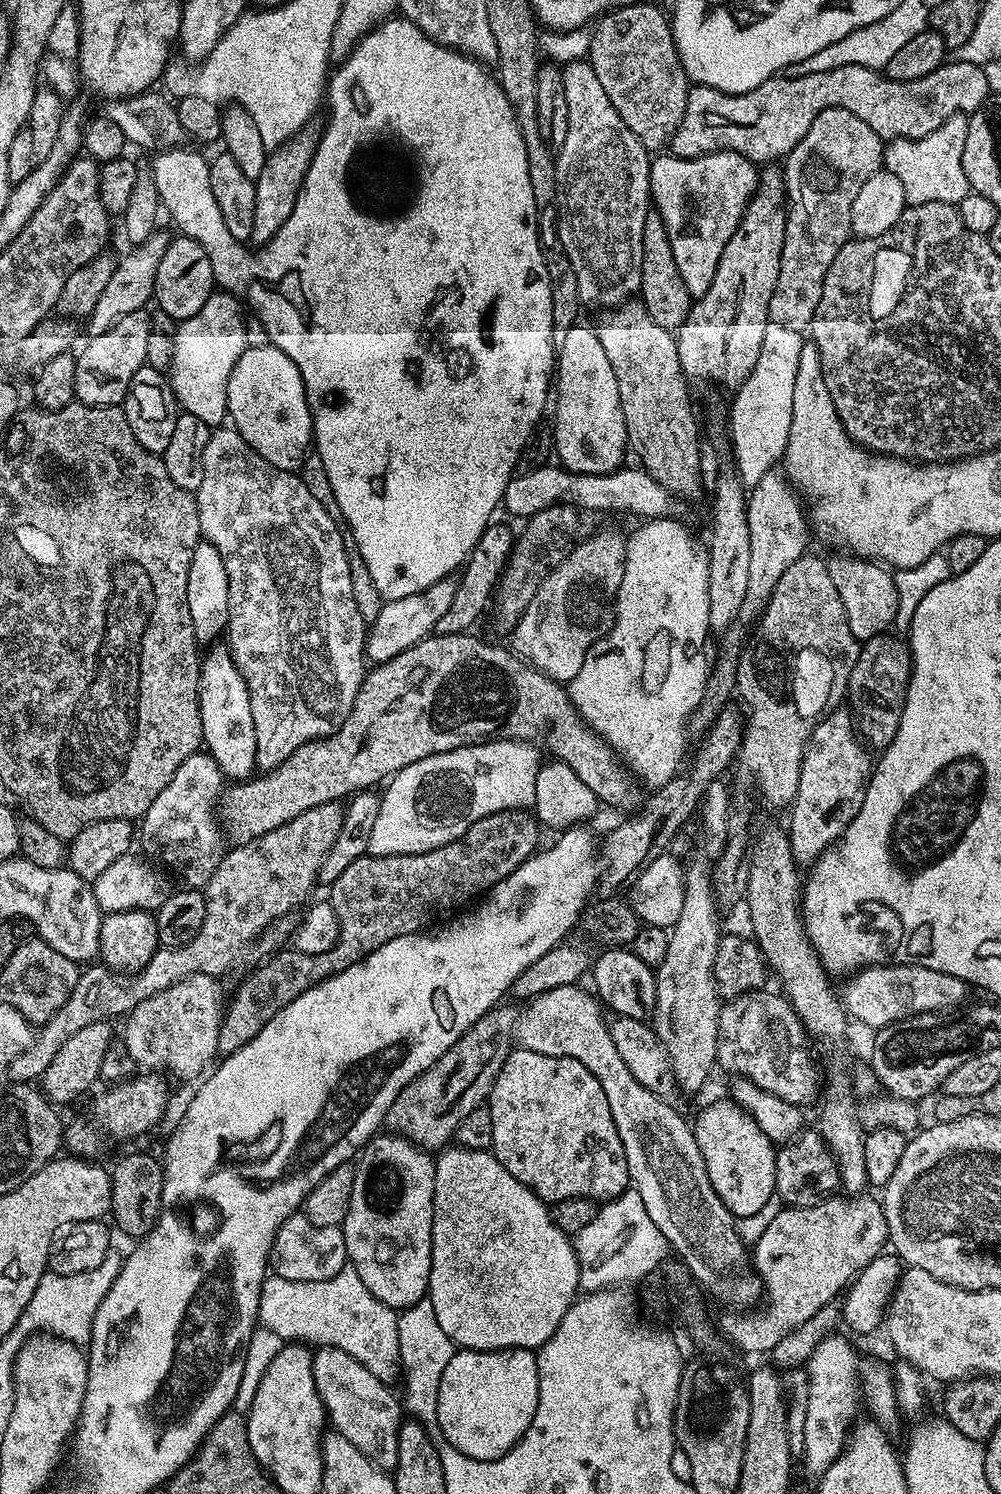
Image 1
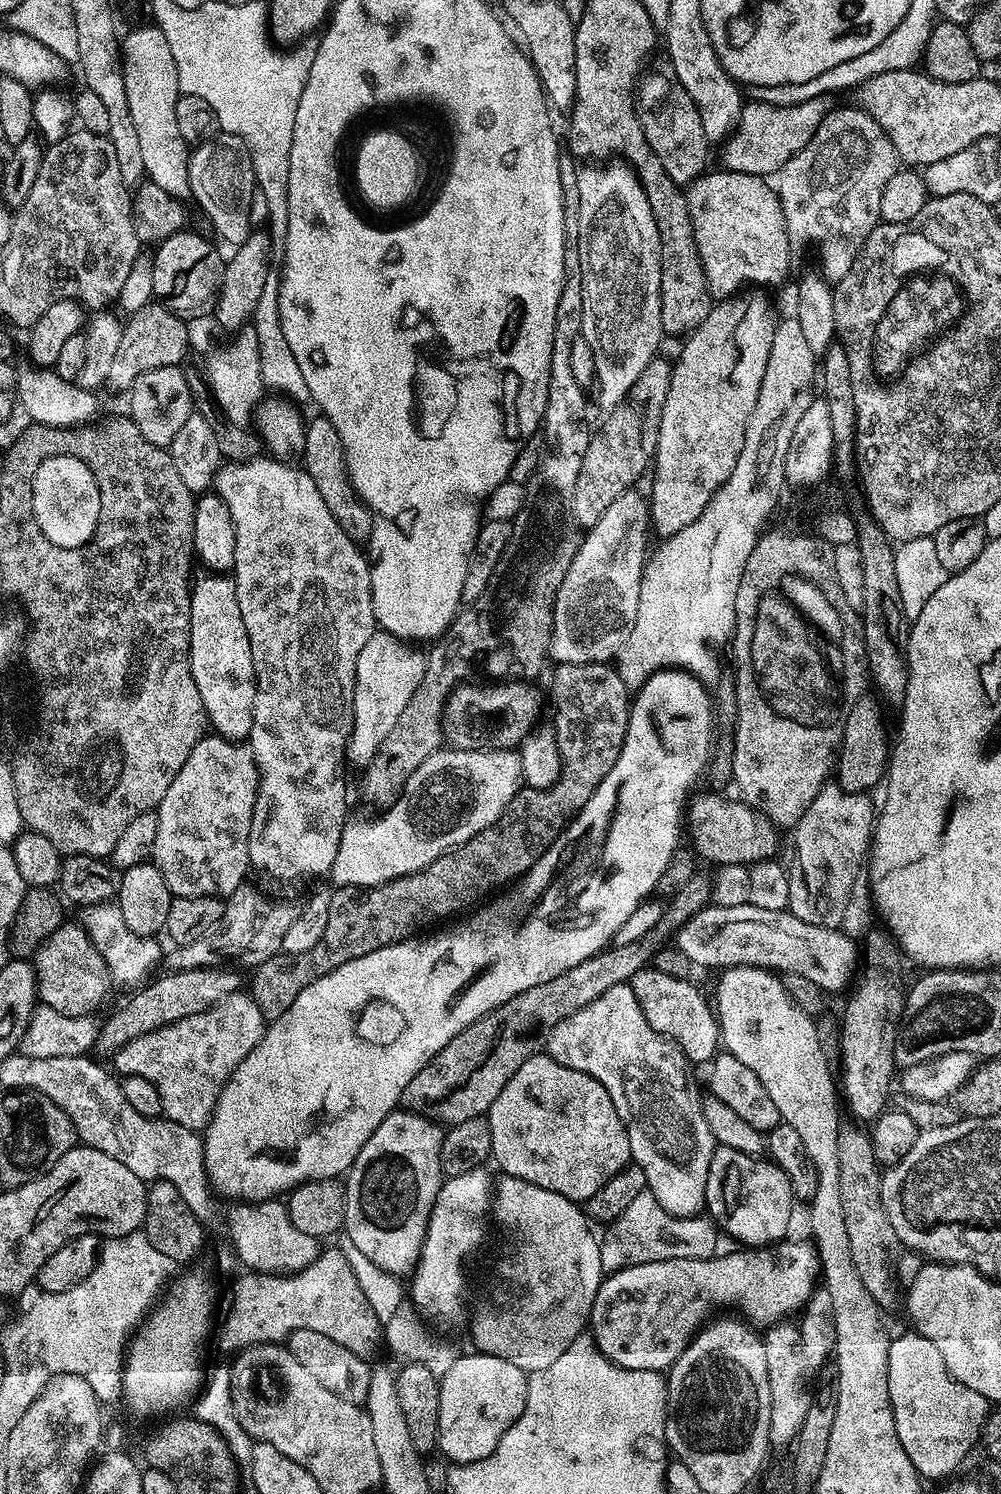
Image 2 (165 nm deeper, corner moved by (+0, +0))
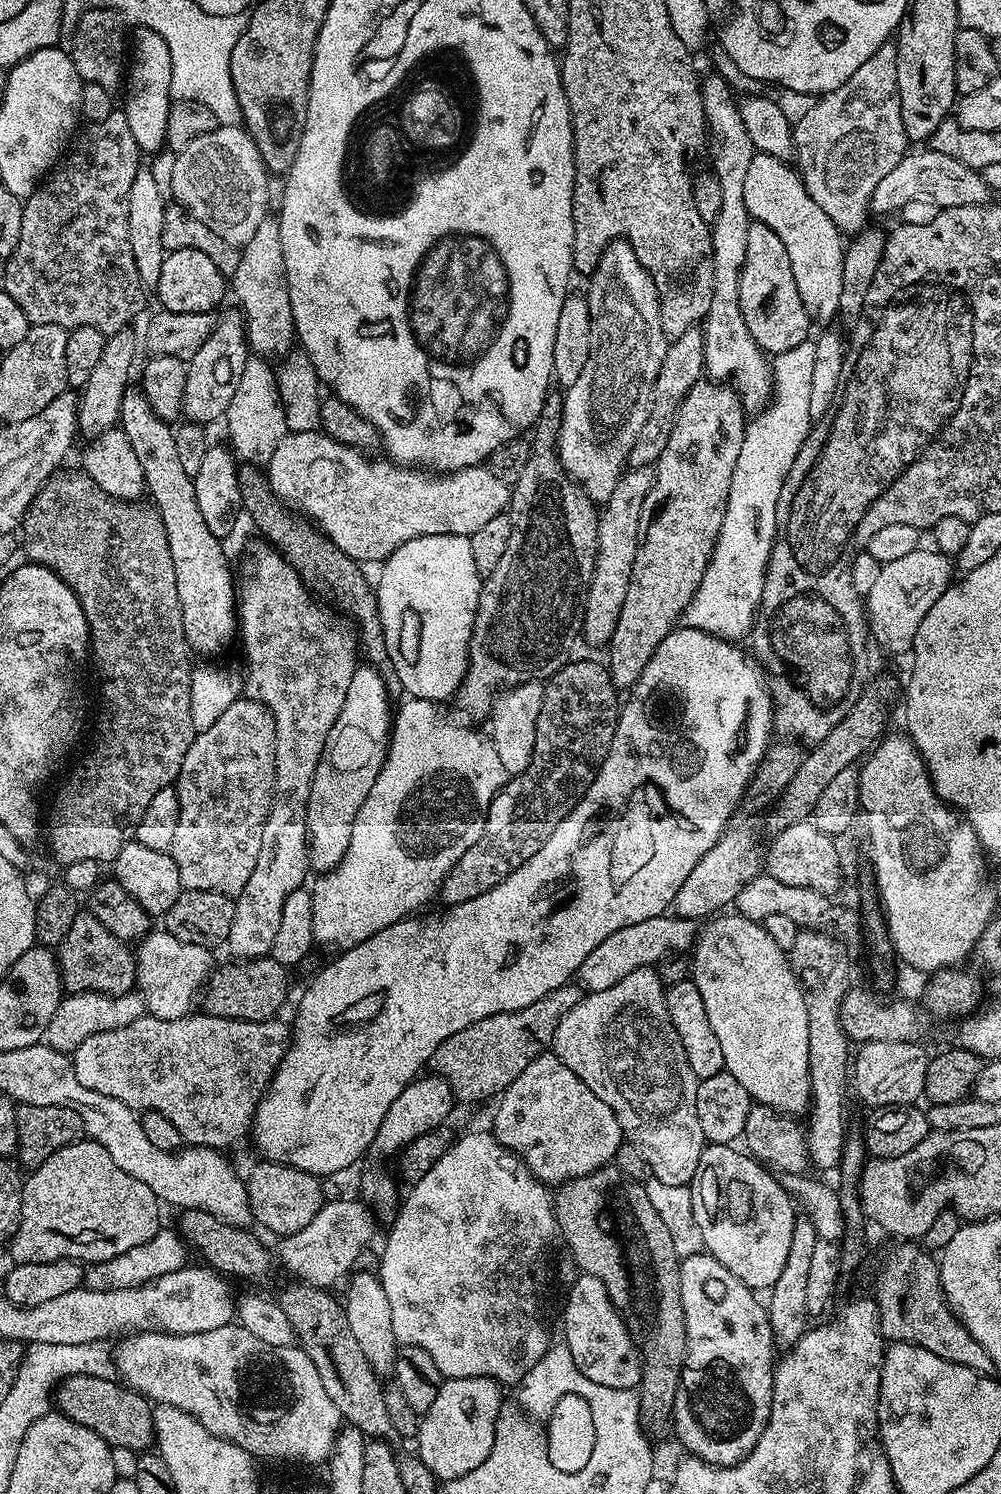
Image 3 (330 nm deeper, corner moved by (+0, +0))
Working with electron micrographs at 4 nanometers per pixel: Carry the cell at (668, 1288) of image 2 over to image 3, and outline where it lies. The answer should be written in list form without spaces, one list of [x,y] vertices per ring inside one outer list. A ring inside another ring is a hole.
[[[583,1274],[577,1277],[564,1304],[563,1343],[570,1350],[578,1370],[582,1370],[590,1382],[598,1382],[598,1386],[635,1389],[640,1383],[640,1353],[628,1333],[628,1325],[598,1278]]]

